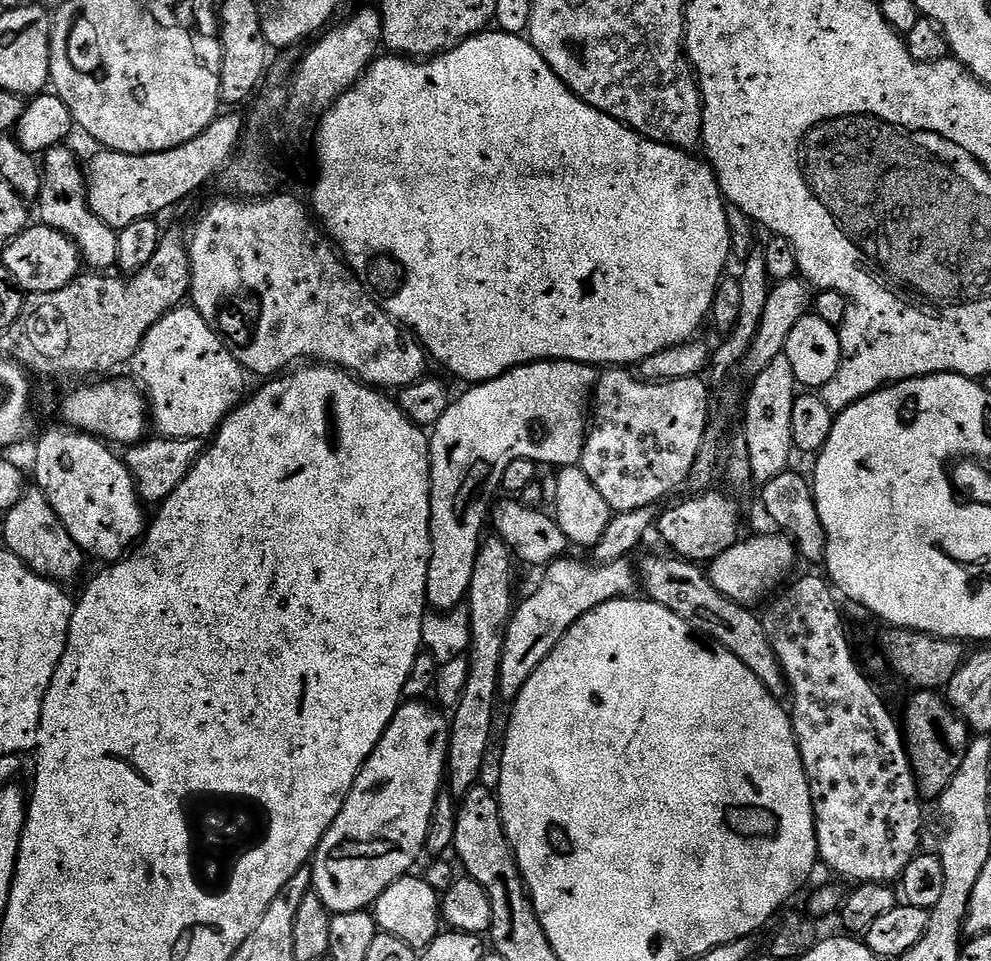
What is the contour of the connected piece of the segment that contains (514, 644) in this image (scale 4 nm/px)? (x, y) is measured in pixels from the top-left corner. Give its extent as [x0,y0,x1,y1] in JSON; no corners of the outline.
[499,558,638,701]

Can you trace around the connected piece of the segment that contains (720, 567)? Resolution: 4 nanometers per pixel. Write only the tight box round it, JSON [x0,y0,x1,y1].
[706,534,798,606]

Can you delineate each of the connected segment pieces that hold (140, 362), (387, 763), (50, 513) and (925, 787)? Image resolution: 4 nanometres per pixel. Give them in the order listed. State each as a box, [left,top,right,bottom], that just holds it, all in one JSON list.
[[130,306,246,440],[310,703,450,914],[3,486,86,582],[902,690,970,801]]

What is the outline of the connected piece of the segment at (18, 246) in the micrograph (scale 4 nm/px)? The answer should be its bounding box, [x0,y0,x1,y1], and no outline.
[2,222,82,294]

